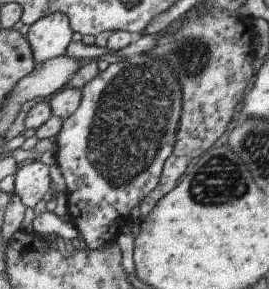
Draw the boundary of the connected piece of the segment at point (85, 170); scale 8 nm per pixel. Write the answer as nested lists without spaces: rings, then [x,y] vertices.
[[[149,53],[131,56],[121,63],[113,63],[109,65],[106,71],[100,72],[97,77],[91,79],[90,83],[81,89],[82,101],[77,107],[75,113],[71,113],[63,122],[63,127],[56,139],[56,155],[57,164],[61,168],[61,175],[67,186],[67,209],[69,221],[77,228],[79,233],[85,239],[85,248],[96,250],[113,244],[117,241],[117,237],[122,233],[123,227],[127,225],[129,218],[136,213],[137,208],[141,205],[143,199],[155,190],[159,184],[165,161],[169,155],[173,153],[175,147],[175,139],[177,139],[177,127],[179,127],[179,119],[181,119],[181,111],[183,111],[183,89],[177,81],[177,72],[173,71],[165,61],[161,59],[153,59]]]

